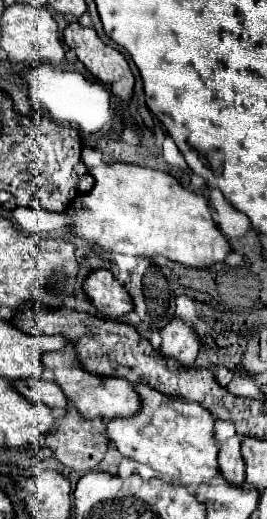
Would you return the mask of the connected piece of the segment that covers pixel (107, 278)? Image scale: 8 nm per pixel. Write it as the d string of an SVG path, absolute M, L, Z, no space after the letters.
M107 269L91 271L83 281L83 291L89 301L107 317L117 319L133 311L133 301L127 289Z

